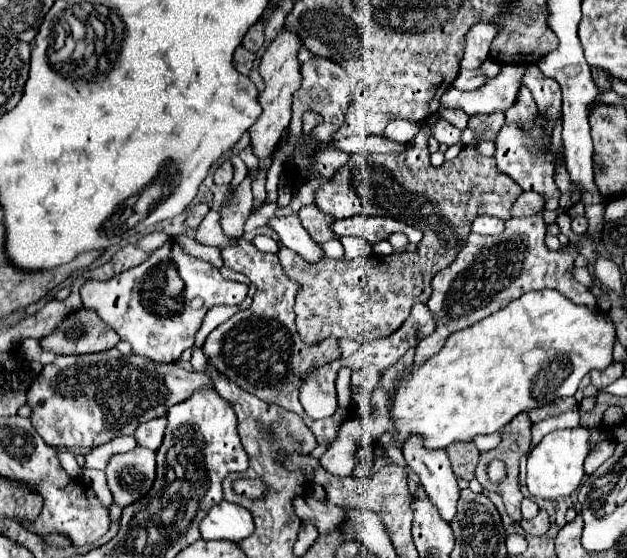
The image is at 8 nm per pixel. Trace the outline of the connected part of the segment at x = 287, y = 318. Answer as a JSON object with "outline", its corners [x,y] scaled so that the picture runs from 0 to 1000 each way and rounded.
{"outline":[[[373,427],[370,441],[354,444],[354,466],[357,477],[386,487],[396,495],[396,502],[408,513],[405,538],[392,556],[376,559],[370,570],[364,570],[357,581],[344,584],[329,613],[325,613],[325,634],[332,649],[354,667],[364,681],[373,681],[373,688],[386,692],[386,699],[411,710],[415,717],[427,724],[443,724],[456,735],[472,738],[488,763],[501,774],[510,799],[526,799],[539,785],[542,753],[545,749],[520,749],[520,753],[498,753],[488,746],[478,717],[475,717],[475,695],[482,692],[482,681],[494,674],[494,667],[514,652],[533,649],[542,642],[539,613],[523,606],[510,613],[507,620],[488,620],[469,584],[469,530],[475,523],[475,513],[456,498],[450,487],[450,477],[443,470],[440,455],[421,455],[411,452],[396,430]]]}

